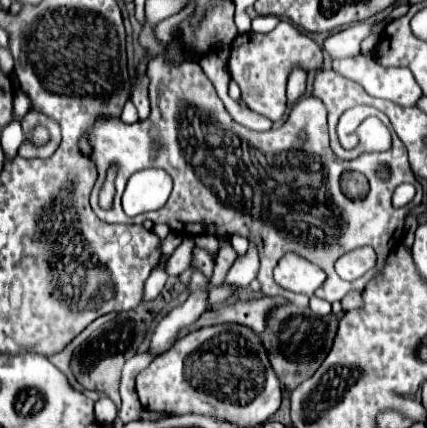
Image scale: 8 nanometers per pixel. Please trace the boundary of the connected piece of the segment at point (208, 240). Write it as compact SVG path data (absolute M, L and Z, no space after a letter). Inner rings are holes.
M209 233L197 235L197 237L195 237L195 245L197 245L197 247L203 247L203 249L209 249L213 255L215 255L217 249L219 249L217 237L215 237L215 235L209 235Z

